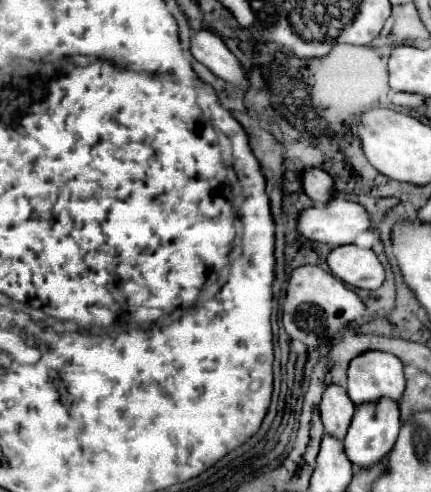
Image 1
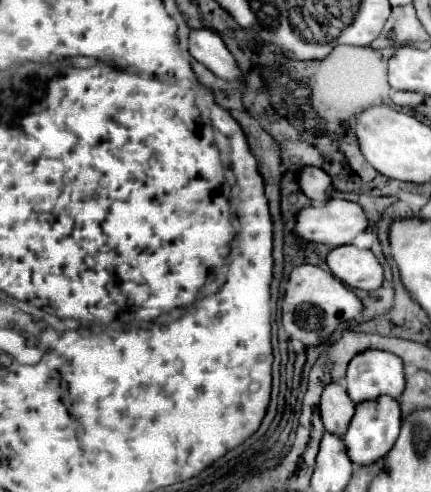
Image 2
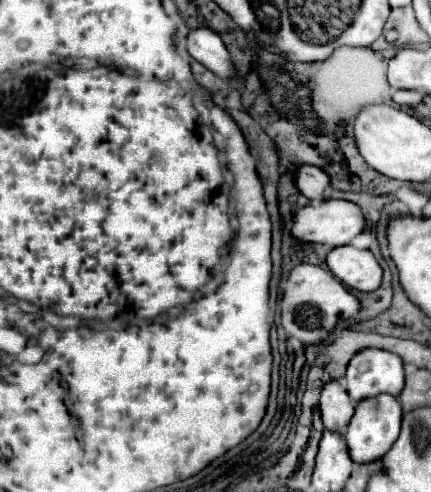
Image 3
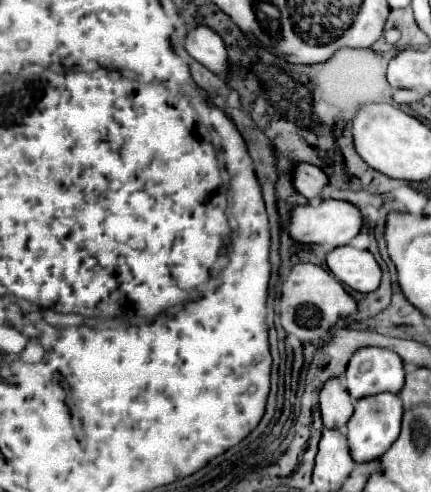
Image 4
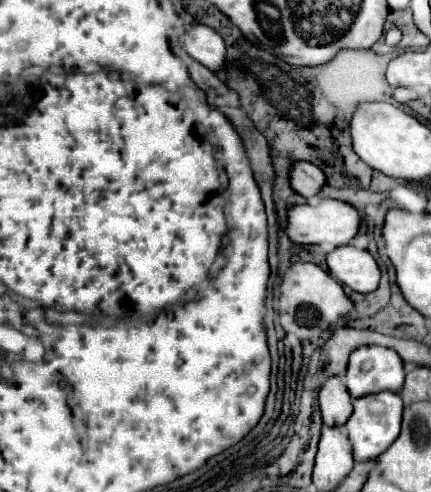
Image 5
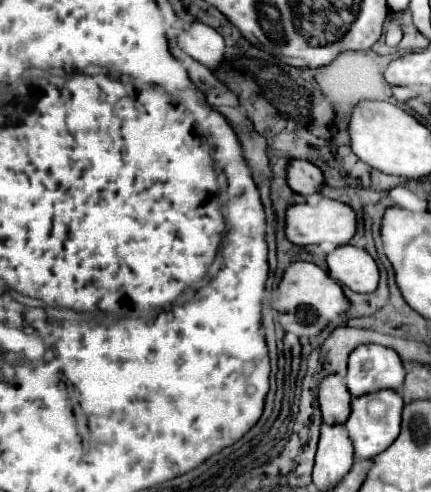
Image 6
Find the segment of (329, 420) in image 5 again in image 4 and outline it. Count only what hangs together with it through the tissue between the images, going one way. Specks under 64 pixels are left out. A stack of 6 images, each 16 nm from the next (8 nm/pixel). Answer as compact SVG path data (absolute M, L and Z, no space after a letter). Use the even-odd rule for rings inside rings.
M338 378L328 380L320 390L322 422L330 430L344 430L354 414L354 402Z

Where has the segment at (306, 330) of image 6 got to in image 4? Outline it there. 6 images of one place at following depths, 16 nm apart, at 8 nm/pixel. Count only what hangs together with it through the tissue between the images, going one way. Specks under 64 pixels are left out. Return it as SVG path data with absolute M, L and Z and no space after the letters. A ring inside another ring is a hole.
M296 264L288 278L282 284L282 294L278 300L280 324L288 334L294 334L302 342L318 342L326 340L330 330L338 320L346 320L348 316L358 312L358 302L352 294L344 290L344 286L334 280L334 276L320 266L314 264Z

